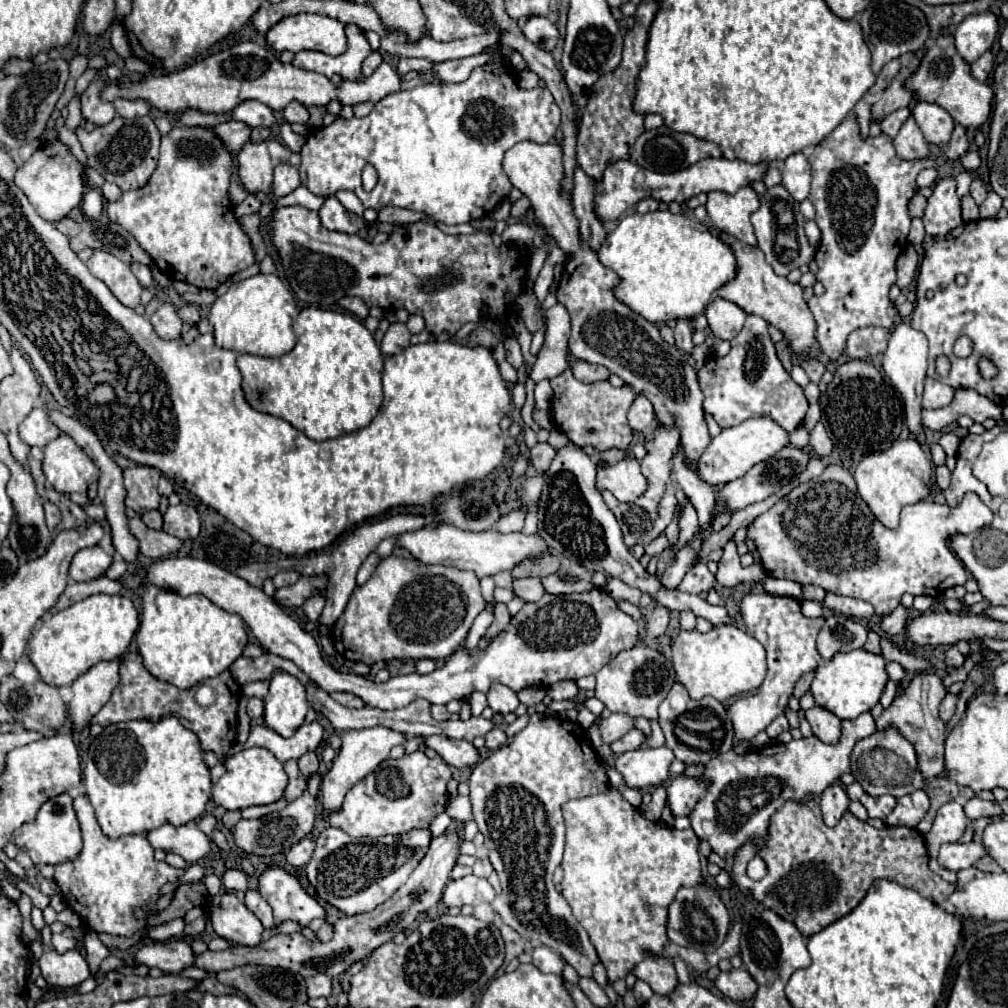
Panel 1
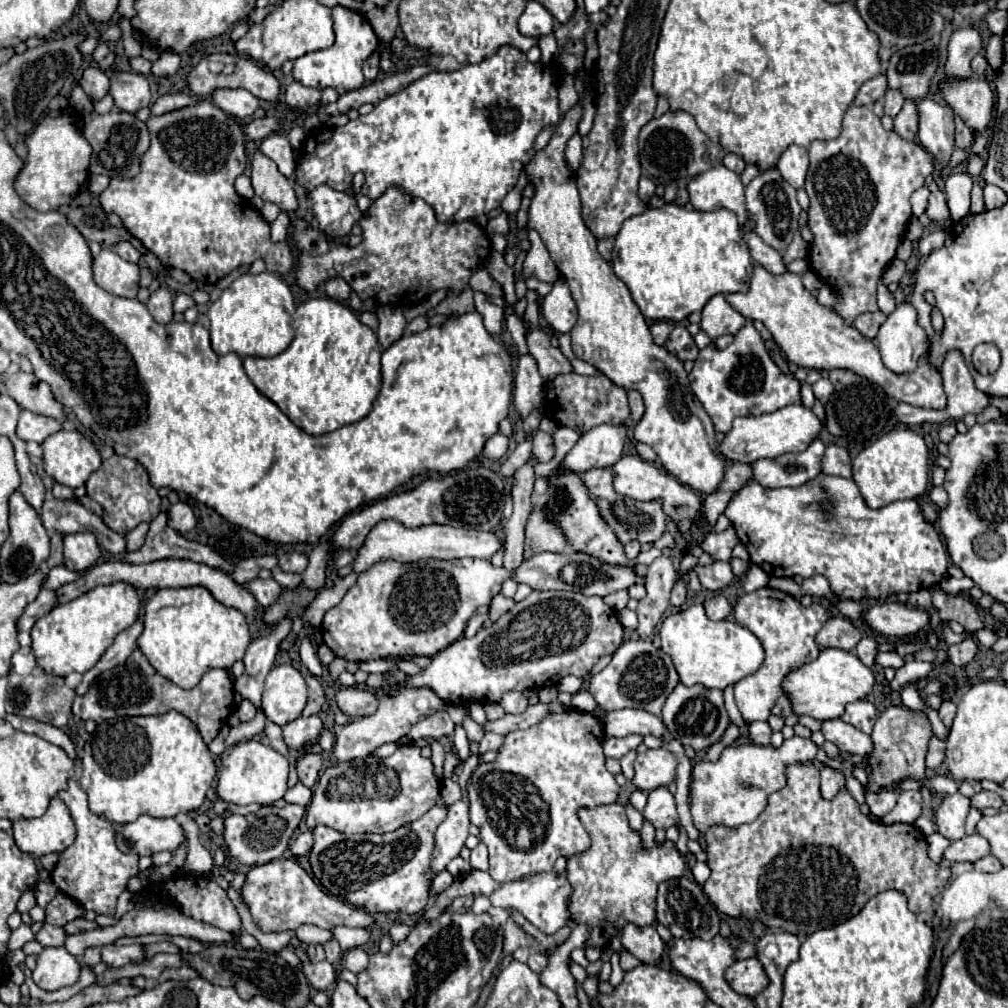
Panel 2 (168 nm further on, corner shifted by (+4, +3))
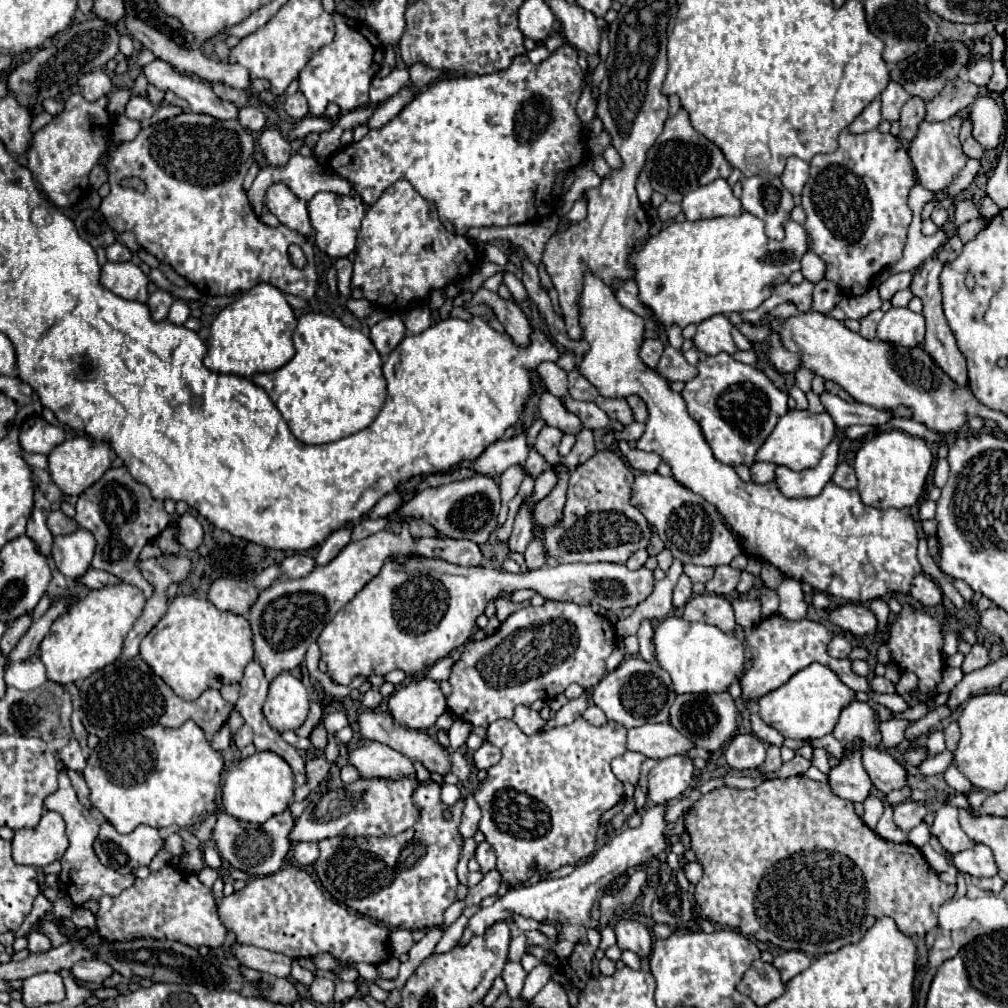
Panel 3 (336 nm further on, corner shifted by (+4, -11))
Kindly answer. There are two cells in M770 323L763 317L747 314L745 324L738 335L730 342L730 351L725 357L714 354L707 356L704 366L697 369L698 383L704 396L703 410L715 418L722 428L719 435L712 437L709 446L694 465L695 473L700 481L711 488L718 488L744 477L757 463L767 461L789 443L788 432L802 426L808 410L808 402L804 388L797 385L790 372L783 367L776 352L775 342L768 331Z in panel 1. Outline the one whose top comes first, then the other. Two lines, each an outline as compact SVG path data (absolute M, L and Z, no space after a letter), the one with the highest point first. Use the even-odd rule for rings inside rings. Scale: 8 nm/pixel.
M747 314L741 331L730 342L728 355L707 356L704 366L697 369L698 383L704 396L703 410L714 417L722 429L753 417L767 417L787 432L802 426L808 410L804 388L793 381L790 372L779 361L769 326L763 317Z
M767 417L746 419L739 425L722 429L719 435L712 437L709 446L694 465L694 470L700 481L716 489L725 483L744 477L749 469L757 463L767 461L780 452L780 449L784 449L788 443L788 432L777 422Z

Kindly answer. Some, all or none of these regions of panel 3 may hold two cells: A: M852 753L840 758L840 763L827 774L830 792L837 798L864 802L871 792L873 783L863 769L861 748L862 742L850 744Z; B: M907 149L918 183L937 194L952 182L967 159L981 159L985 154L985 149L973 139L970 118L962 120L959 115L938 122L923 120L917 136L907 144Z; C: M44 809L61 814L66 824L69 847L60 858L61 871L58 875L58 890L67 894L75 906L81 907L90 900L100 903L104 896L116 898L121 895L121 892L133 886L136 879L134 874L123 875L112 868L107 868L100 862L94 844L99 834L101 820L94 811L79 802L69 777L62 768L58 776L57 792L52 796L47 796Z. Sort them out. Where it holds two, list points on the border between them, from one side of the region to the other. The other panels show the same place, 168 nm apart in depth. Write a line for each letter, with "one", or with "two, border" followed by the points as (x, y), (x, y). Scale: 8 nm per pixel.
A: one
B: two, border (963, 120), (959, 128), (958, 140), (962, 152), (968, 158)
C: one

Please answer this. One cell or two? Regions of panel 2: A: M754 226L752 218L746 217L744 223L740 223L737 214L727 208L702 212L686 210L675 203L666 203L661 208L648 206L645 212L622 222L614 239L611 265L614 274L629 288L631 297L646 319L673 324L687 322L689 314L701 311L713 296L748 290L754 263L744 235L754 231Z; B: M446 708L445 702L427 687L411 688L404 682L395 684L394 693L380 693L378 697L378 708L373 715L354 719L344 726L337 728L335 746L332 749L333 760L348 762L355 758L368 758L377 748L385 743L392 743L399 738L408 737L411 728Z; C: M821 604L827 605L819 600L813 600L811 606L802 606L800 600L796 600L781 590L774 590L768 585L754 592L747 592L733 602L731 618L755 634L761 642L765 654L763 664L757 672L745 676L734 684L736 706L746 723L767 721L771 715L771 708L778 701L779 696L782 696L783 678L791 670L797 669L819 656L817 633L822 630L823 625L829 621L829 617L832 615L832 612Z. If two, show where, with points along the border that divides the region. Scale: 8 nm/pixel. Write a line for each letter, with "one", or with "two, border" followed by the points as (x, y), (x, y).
A: one
B: one
C: one

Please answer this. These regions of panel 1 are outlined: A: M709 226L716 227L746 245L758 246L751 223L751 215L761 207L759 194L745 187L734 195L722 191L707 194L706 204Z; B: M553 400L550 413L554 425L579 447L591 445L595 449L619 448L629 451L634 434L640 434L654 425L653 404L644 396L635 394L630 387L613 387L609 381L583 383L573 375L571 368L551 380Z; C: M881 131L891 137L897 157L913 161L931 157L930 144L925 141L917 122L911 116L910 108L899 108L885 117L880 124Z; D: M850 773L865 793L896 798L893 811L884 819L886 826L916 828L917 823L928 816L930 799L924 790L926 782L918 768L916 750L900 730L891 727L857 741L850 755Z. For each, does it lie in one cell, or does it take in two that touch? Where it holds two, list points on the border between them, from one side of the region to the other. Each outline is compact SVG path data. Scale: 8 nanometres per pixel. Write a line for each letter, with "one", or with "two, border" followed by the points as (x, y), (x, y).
A: one
B: two, border (636, 394), (627, 411), (627, 423), (634, 433)
C: two, border (910, 115), (900, 126), (898, 133), (892, 140)
D: two, border (923, 789), (919, 788), (896, 798)

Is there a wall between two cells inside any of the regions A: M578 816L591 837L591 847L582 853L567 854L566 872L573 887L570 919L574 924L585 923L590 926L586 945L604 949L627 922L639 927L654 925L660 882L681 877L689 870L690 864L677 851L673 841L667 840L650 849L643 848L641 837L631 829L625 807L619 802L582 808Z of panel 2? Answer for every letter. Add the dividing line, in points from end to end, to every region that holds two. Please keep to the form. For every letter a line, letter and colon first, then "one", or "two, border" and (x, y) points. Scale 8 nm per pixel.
A: one

